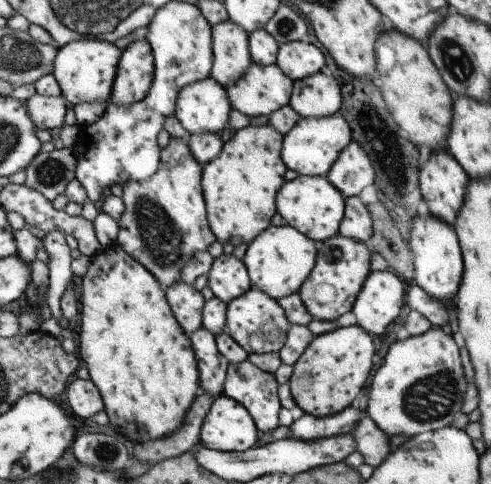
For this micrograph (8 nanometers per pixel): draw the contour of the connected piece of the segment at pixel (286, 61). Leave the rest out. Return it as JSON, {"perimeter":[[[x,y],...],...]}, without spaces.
{"perimeter":[[[303,40],[280,45],[276,64],[294,82],[318,74],[325,61],[318,46]]]}

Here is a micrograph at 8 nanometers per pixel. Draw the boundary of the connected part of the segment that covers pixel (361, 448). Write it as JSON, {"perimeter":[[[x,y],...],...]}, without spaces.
{"perimeter":[[[367,415],[358,420],[351,435],[356,440],[356,450],[363,455],[365,464],[374,468],[382,464],[382,460],[391,452],[390,437],[386,436],[386,432],[382,432]]]}

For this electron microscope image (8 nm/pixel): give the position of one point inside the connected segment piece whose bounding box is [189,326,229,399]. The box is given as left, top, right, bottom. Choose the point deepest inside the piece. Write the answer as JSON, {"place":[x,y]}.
{"place":[212,367]}

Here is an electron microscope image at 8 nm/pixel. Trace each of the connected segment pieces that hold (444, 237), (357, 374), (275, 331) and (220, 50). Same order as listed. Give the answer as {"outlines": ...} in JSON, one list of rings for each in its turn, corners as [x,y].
{"outlines":[[[[428,213],[425,217],[418,216],[412,220],[411,237],[408,242],[414,268],[413,282],[432,300],[454,306],[458,290],[462,286],[464,262],[453,226]]],[[[357,325],[315,337],[293,365],[289,385],[296,405],[305,414],[317,418],[339,414],[349,408],[352,400],[365,388],[374,354],[374,340]]],[[[253,286],[227,304],[226,332],[248,355],[279,353],[286,343],[290,326],[282,306]]],[[[228,20],[212,27],[212,41],[214,58],[212,58],[211,77],[220,86],[226,88],[226,84],[242,79],[242,76],[245,76],[248,68],[253,64],[248,50],[249,34],[244,29],[238,27],[238,24],[234,24],[234,22]]]]}

